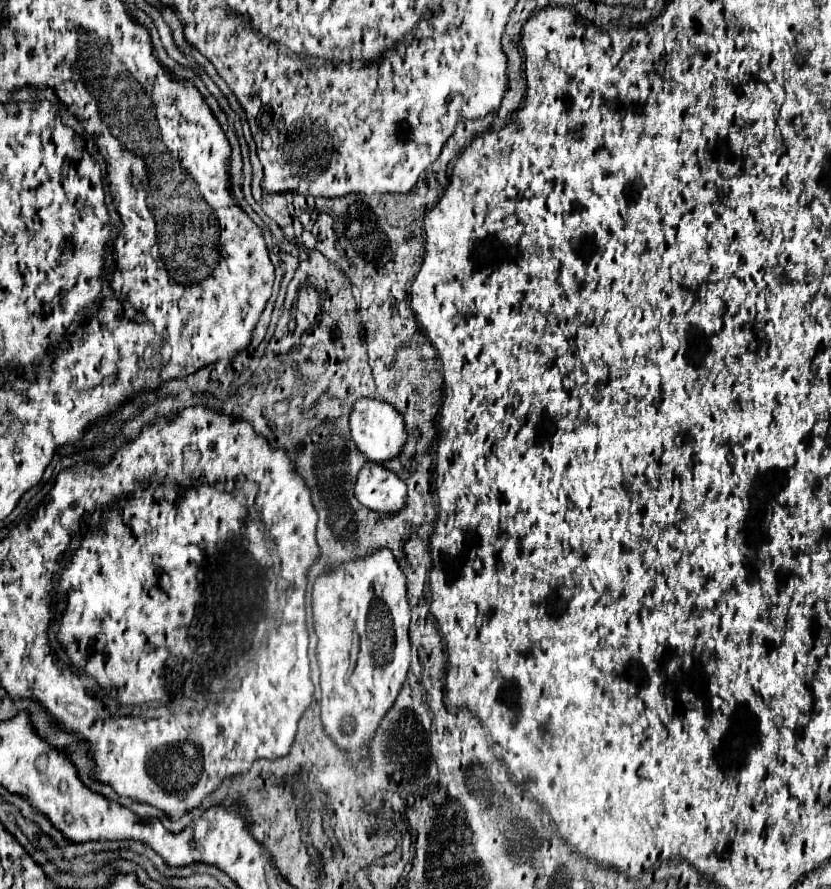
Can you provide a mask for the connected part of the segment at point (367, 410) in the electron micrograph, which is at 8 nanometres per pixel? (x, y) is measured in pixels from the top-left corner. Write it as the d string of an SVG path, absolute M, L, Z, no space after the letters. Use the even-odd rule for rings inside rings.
M360 397L356 399L352 411L350 411L350 435L362 455L366 455L368 461L382 463L390 457L396 457L402 451L402 441L406 441L406 431L404 431L404 421L400 413L390 405L380 399L368 399Z

